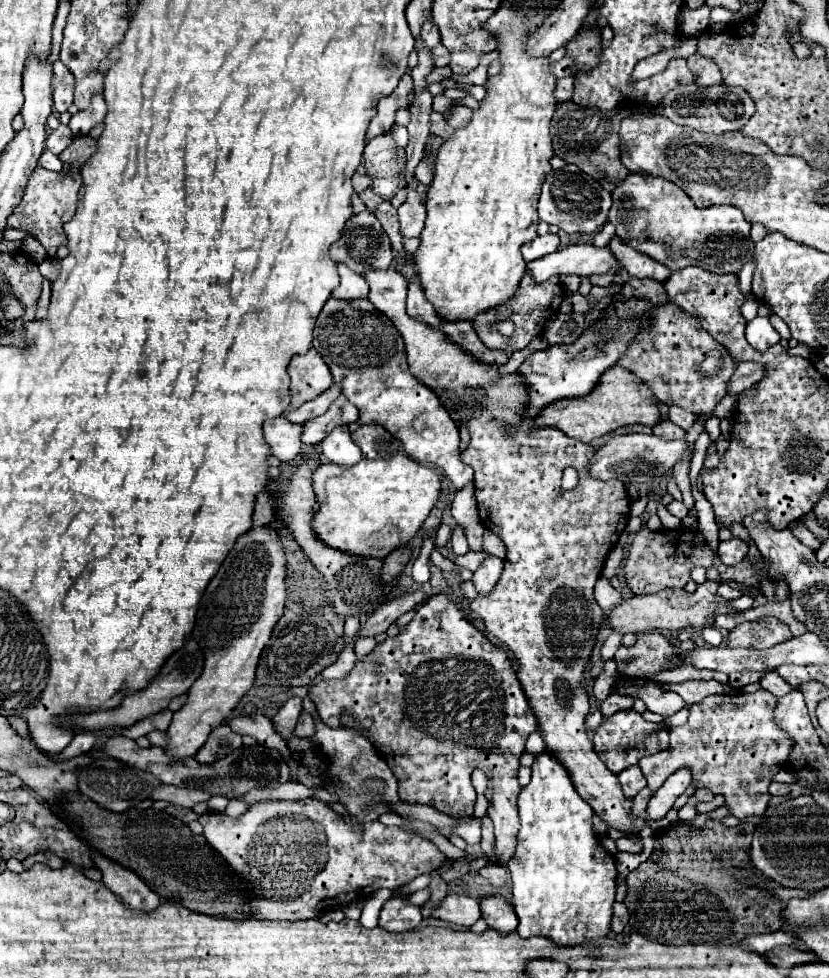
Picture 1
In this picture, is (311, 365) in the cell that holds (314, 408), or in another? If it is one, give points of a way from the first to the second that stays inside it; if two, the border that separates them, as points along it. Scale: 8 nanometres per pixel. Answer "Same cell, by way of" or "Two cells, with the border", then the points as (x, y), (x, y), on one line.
Two cells, with the border (291, 409), (299, 408), (302, 404), (316, 399), (322, 392), (328, 390), (335, 381)

